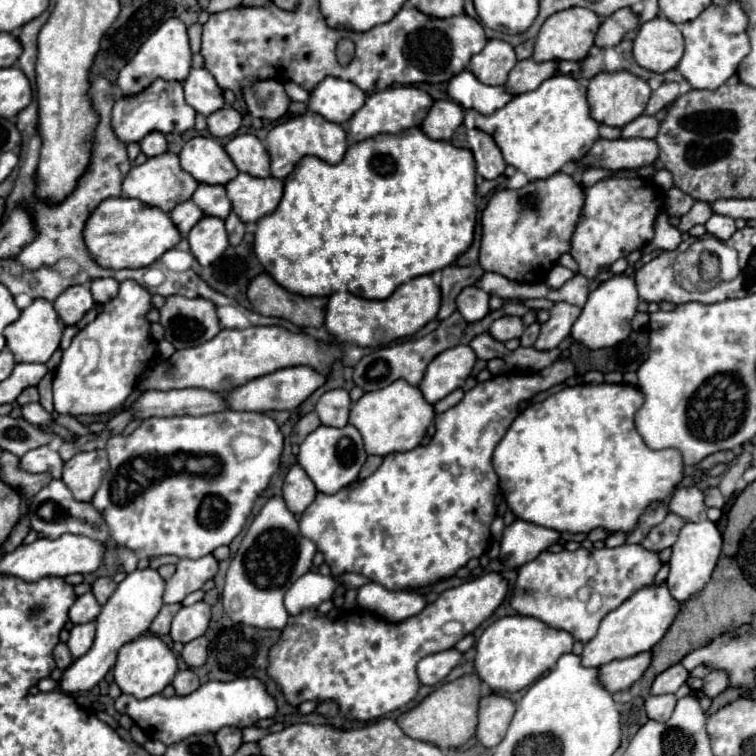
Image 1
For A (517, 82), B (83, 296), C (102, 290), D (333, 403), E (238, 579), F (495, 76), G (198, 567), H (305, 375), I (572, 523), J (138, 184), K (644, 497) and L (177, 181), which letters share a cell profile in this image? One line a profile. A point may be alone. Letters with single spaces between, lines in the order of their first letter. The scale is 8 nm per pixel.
A
B
C
D
E
F
G
H
I K
J L

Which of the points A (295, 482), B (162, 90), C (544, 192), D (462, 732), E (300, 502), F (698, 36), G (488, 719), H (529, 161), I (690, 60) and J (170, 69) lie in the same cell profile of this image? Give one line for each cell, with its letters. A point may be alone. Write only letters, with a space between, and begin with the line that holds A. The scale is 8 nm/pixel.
A E
B
C
D
F I
G
H
J

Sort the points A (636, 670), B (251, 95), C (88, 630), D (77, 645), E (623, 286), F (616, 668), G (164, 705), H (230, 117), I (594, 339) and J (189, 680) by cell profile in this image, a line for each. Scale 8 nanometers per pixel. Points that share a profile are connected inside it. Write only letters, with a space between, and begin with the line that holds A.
A F
B
C D
E I
G
H
J

